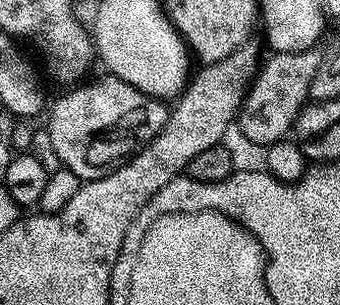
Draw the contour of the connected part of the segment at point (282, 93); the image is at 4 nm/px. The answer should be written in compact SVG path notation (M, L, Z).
M313 51L273 53L270 61L266 60L258 68L239 110L241 131L247 139L251 139L251 143L268 147L290 136L296 126L297 116L310 100L311 79L315 79L319 64L319 57L315 54Z

